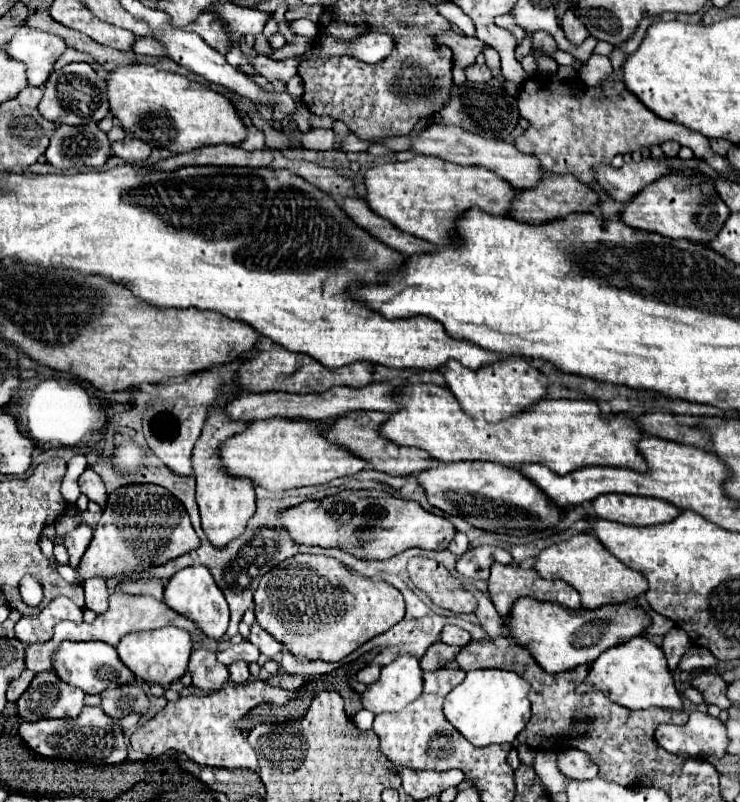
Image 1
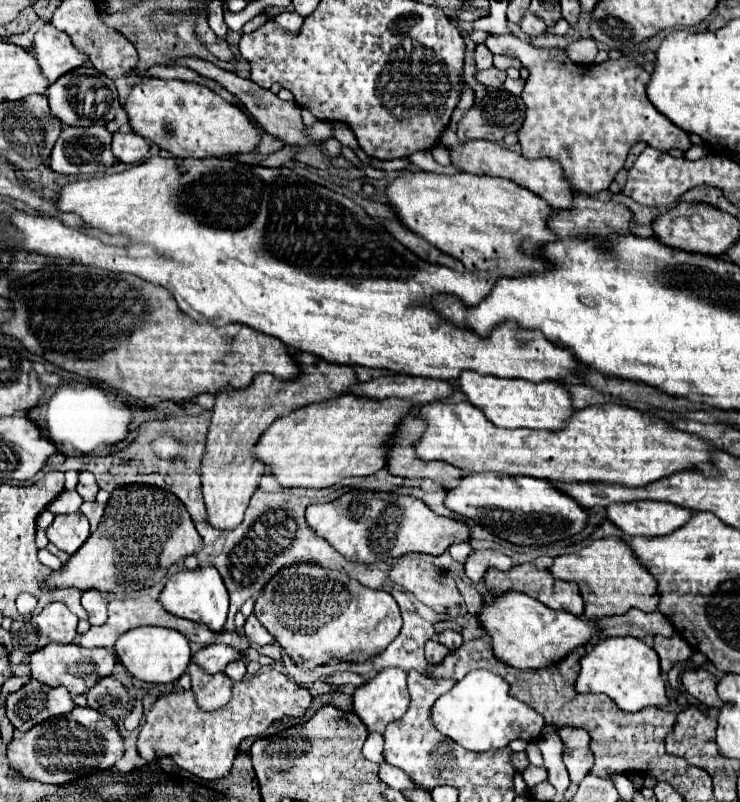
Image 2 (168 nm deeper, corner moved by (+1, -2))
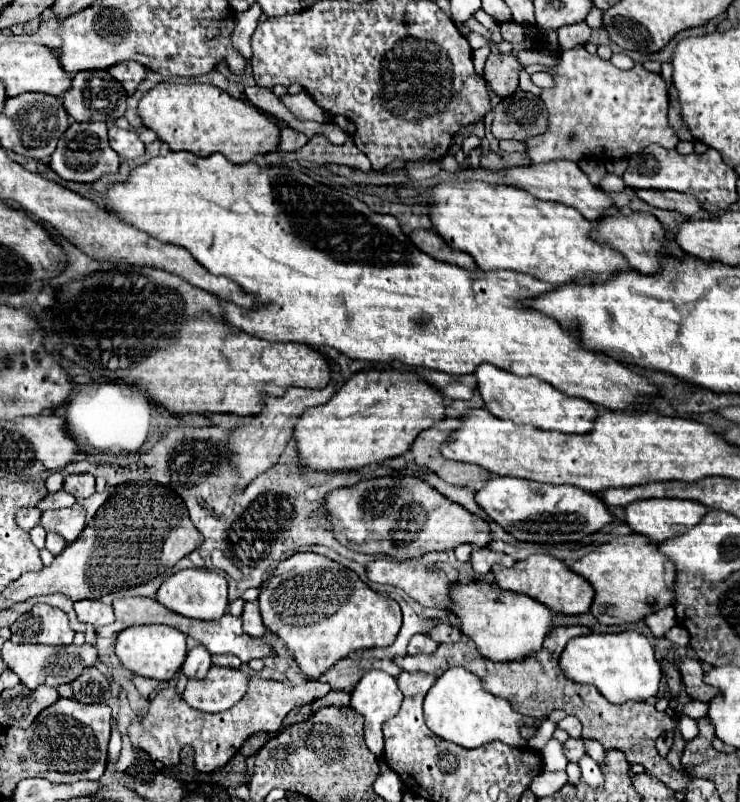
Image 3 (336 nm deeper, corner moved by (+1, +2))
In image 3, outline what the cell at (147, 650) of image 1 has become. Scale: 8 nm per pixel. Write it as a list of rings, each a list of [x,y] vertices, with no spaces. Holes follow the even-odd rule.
[[[169,625],[129,627],[119,633],[117,645],[115,645],[115,655],[119,657],[123,667],[135,675],[169,681],[175,677],[175,673],[181,669],[181,665],[187,657],[187,635]]]

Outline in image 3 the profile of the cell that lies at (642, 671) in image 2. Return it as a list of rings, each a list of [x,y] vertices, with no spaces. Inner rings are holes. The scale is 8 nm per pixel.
[[[637,631],[589,633],[571,639],[561,655],[561,667],[571,681],[595,685],[599,693],[615,705],[627,701],[647,701],[659,693],[661,667],[653,655],[649,639]]]

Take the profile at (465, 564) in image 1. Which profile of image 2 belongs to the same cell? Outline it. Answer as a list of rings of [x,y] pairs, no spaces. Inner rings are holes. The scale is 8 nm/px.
[[[483,549],[483,551],[475,551],[469,555],[467,563],[465,563],[465,573],[471,581],[481,581],[485,571],[489,567],[497,567],[501,571],[509,571],[513,567],[513,559],[503,555],[501,551],[495,549]]]

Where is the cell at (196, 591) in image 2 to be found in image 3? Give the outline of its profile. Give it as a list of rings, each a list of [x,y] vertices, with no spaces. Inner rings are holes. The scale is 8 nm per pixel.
[[[183,569],[173,573],[165,579],[165,583],[159,587],[155,599],[169,607],[171,611],[177,611],[179,615],[191,617],[191,619],[221,619],[221,615],[227,613],[227,579],[219,575],[217,571],[209,569]]]

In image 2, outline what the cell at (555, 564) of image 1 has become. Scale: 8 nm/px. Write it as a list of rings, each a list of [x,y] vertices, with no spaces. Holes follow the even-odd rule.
[[[621,537],[597,539],[589,547],[583,547],[575,555],[557,557],[549,571],[553,573],[555,579],[575,581],[579,585],[583,601],[585,601],[585,617],[587,619],[597,621],[601,617],[623,615],[633,607],[637,607],[645,613],[657,611],[657,605],[659,605],[657,581],[647,571],[647,567],[639,563],[633,549]]]

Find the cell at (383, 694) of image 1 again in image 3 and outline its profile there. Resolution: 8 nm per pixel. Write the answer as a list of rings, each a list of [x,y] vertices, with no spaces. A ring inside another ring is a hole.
[[[367,671],[351,693],[351,709],[365,719],[365,741],[375,757],[383,757],[383,723],[391,719],[403,703],[403,693],[395,677],[385,671]]]

